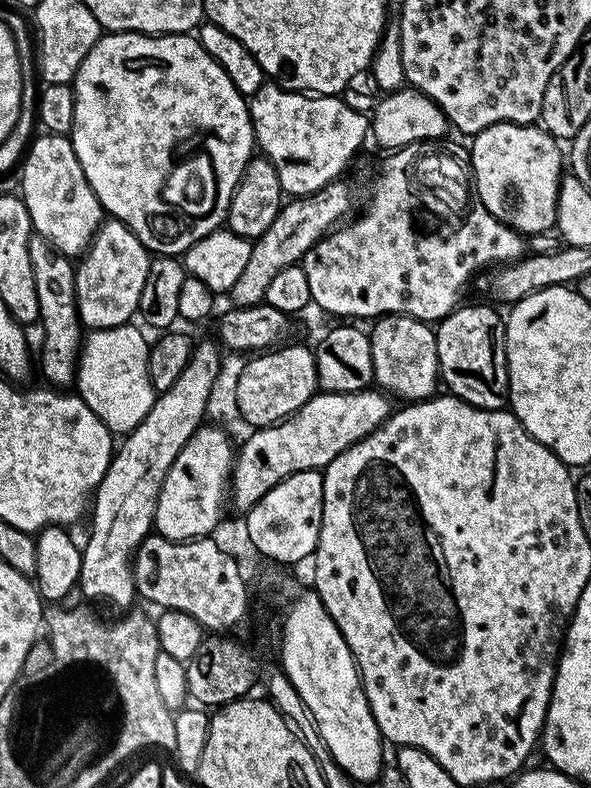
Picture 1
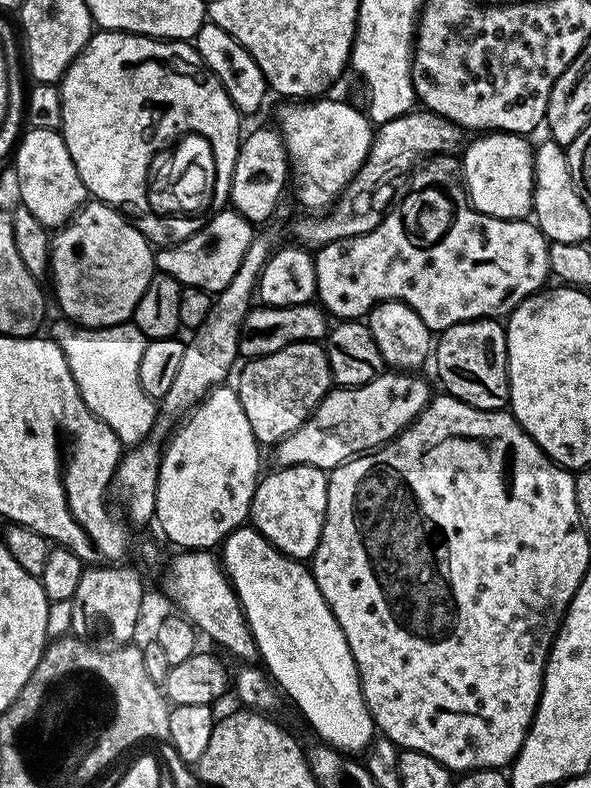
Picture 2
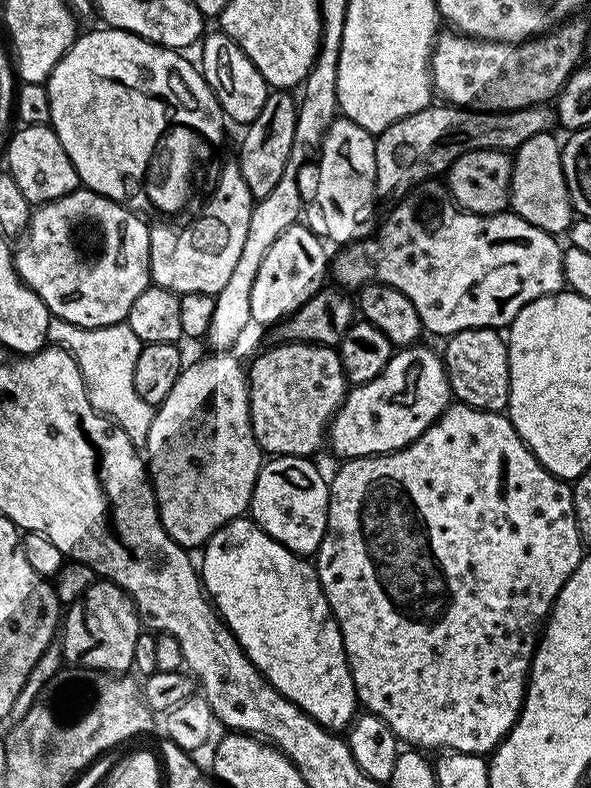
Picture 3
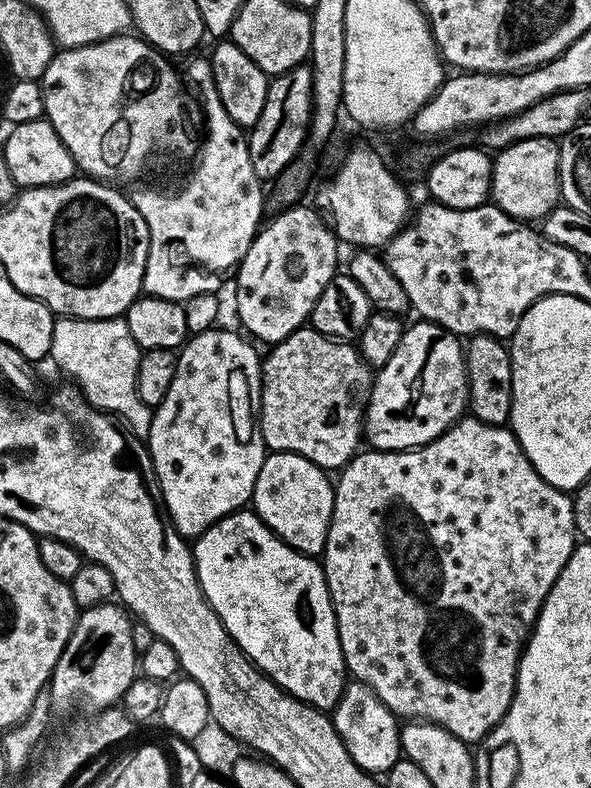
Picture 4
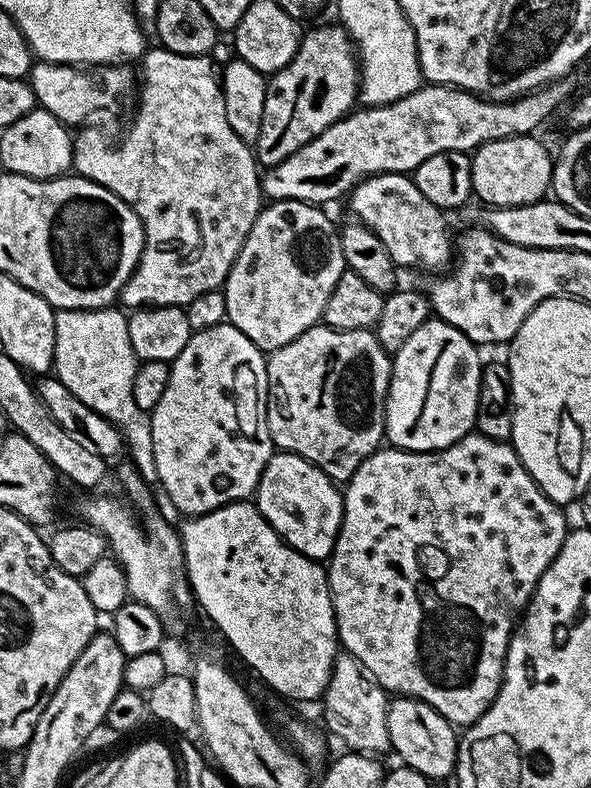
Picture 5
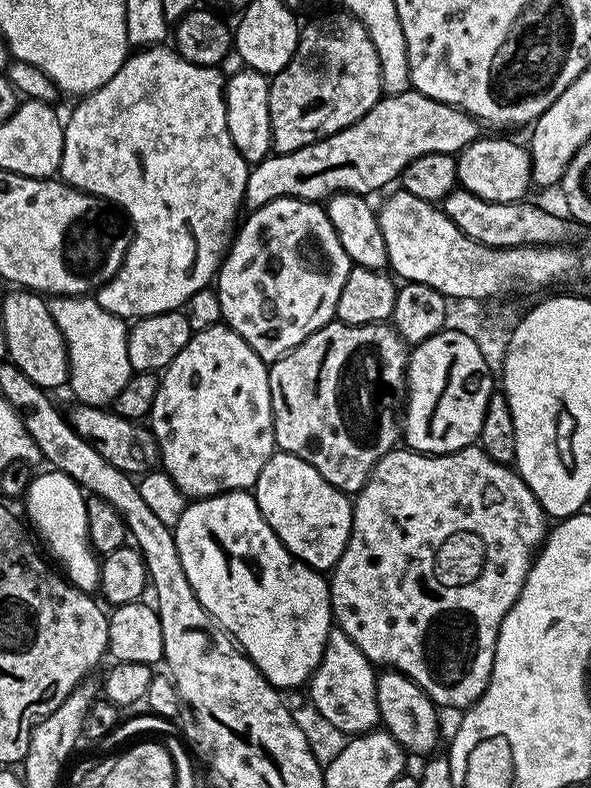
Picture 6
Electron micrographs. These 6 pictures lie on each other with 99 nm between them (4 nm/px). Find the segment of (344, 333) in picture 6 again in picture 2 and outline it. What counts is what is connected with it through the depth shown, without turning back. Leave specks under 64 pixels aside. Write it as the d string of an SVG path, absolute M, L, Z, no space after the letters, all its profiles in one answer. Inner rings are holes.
M307 340L286 346L283 350L274 350L274 354L265 356L254 356L247 361L248 364L244 369L241 367L240 381L234 384L236 393L240 395L242 410L246 410L246 418L250 422L250 430L254 430L254 438L262 446L275 446L284 440L298 426L303 424L312 417L312 411L324 401L325 396L332 391L334 381L328 353L325 345L320 342Z

